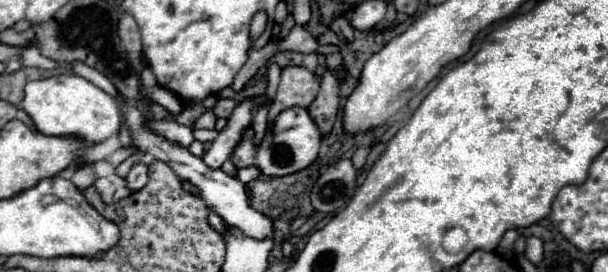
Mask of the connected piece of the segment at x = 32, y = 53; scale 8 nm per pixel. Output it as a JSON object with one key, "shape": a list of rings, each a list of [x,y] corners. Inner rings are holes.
{"shape":[[[36,47],[26,49],[20,57],[22,57],[22,61],[24,61],[26,67],[40,67],[40,69],[56,69],[56,67],[60,67],[56,61],[44,57]]]}

